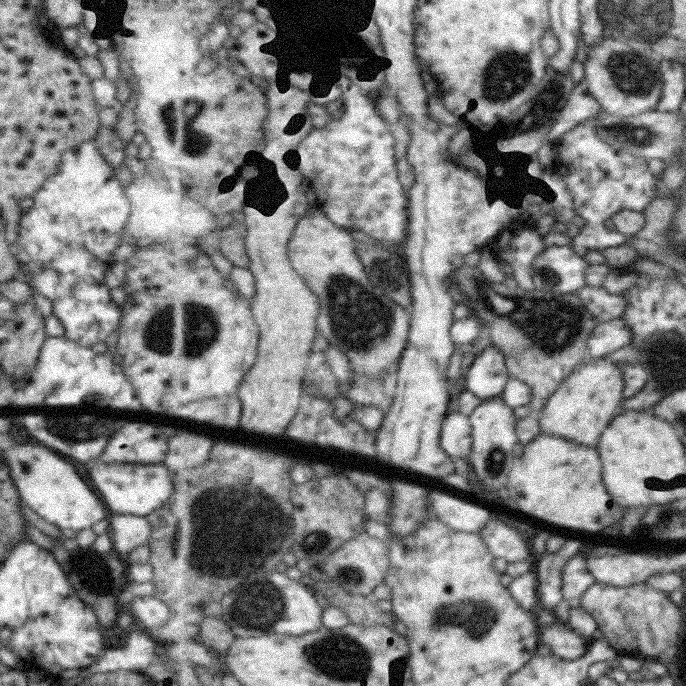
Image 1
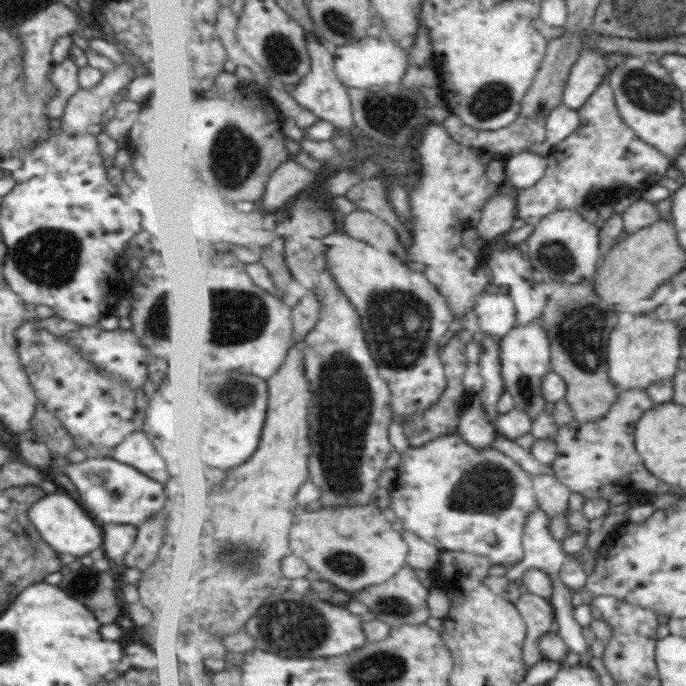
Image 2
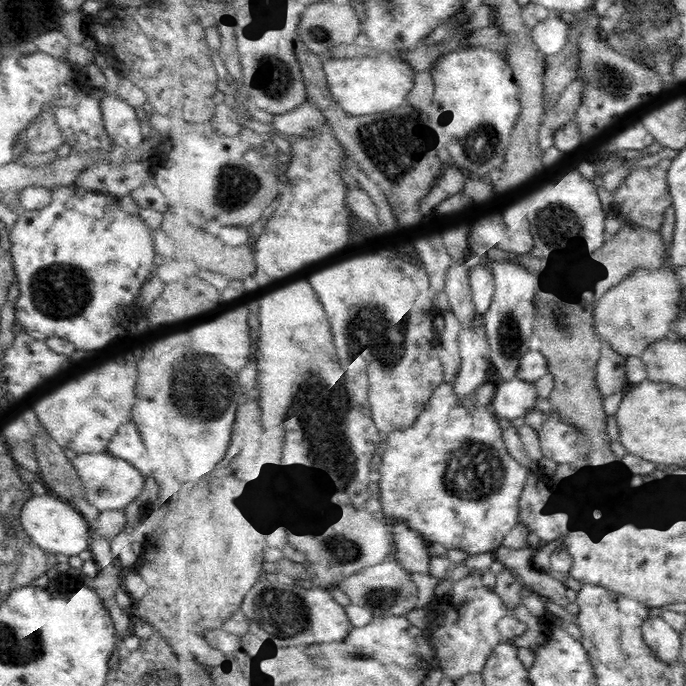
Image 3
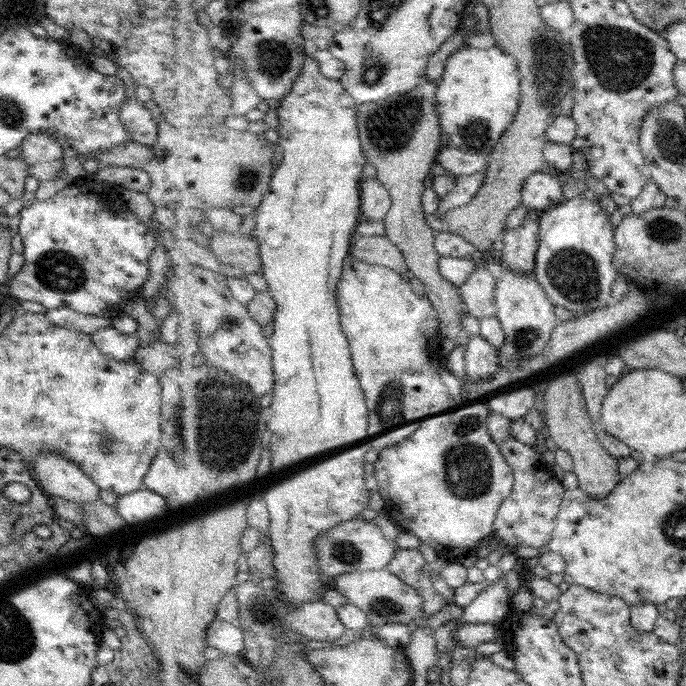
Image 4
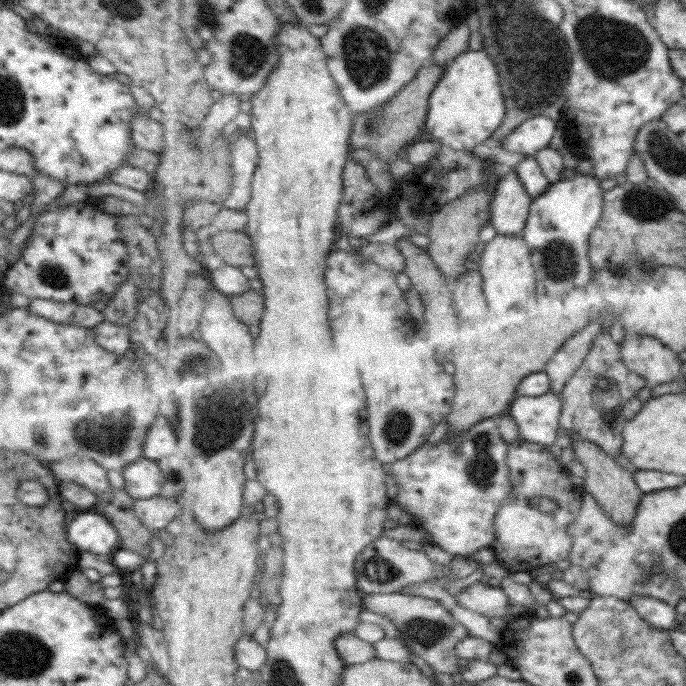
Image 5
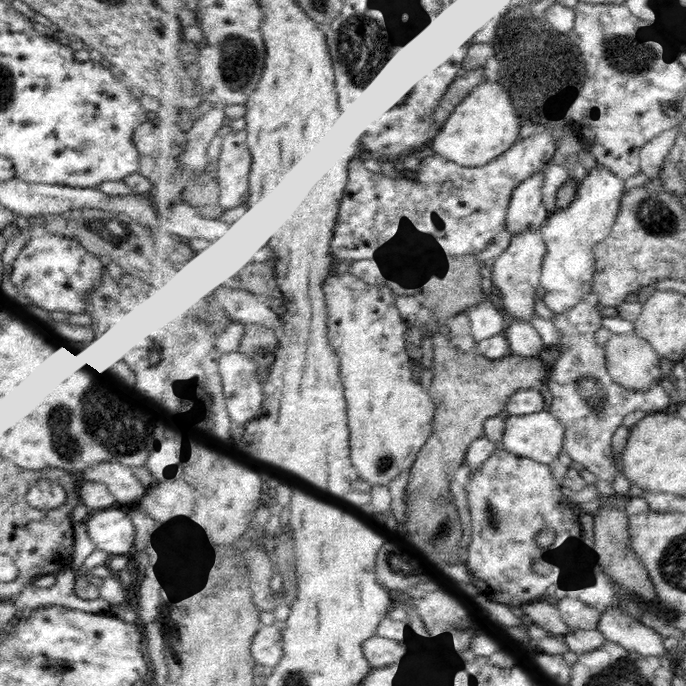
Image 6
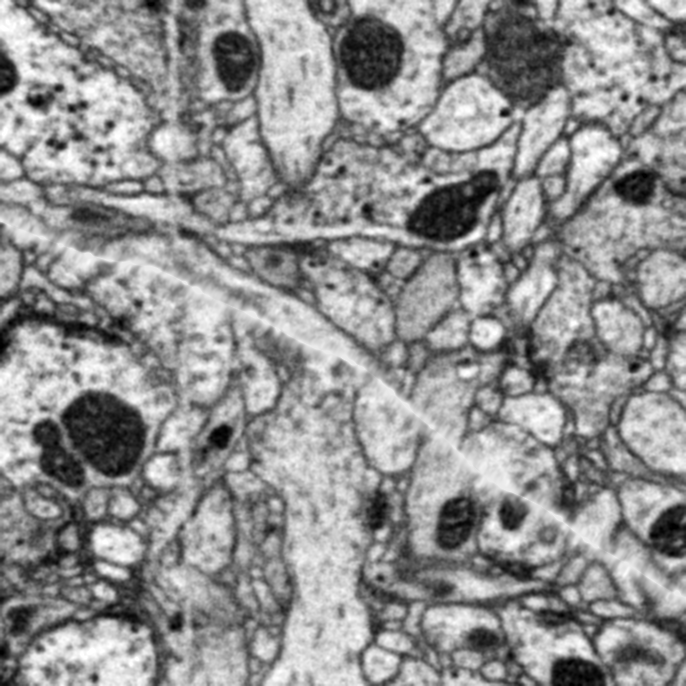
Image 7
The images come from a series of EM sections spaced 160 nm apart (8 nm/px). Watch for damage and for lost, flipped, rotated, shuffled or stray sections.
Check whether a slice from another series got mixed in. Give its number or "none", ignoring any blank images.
none

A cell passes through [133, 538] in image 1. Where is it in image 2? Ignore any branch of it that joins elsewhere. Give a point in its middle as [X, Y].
[117, 541]

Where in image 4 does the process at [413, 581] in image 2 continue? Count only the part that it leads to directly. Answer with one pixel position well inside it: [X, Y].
[384, 598]

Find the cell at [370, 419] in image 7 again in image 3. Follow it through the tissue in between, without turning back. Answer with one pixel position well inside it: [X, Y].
[374, 308]

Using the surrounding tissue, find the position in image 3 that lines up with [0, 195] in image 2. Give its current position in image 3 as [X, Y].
[7, 218]

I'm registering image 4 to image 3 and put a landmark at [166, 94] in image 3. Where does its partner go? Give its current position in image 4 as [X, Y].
[172, 81]

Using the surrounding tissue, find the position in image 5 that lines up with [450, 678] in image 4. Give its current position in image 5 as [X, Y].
[461, 685]

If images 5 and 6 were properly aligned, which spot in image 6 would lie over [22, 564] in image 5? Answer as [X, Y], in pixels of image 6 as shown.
[25, 563]

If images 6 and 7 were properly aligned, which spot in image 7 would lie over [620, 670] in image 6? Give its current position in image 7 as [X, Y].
[630, 636]

